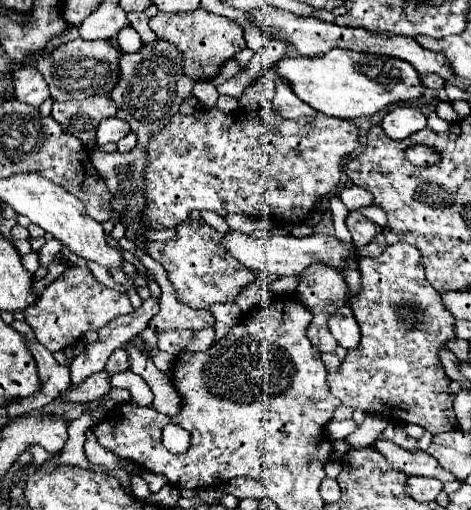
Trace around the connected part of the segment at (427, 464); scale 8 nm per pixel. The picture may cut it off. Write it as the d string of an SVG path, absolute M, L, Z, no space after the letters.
M377 438L377 442L373 442L373 448L377 452L381 452L385 456L385 460L389 462L389 466L393 470L399 470L407 476L425 476L425 478L437 478L441 482L455 482L455 476L447 470L443 470L439 466L439 462L429 456L427 452L413 452L413 450L405 450L385 438Z

